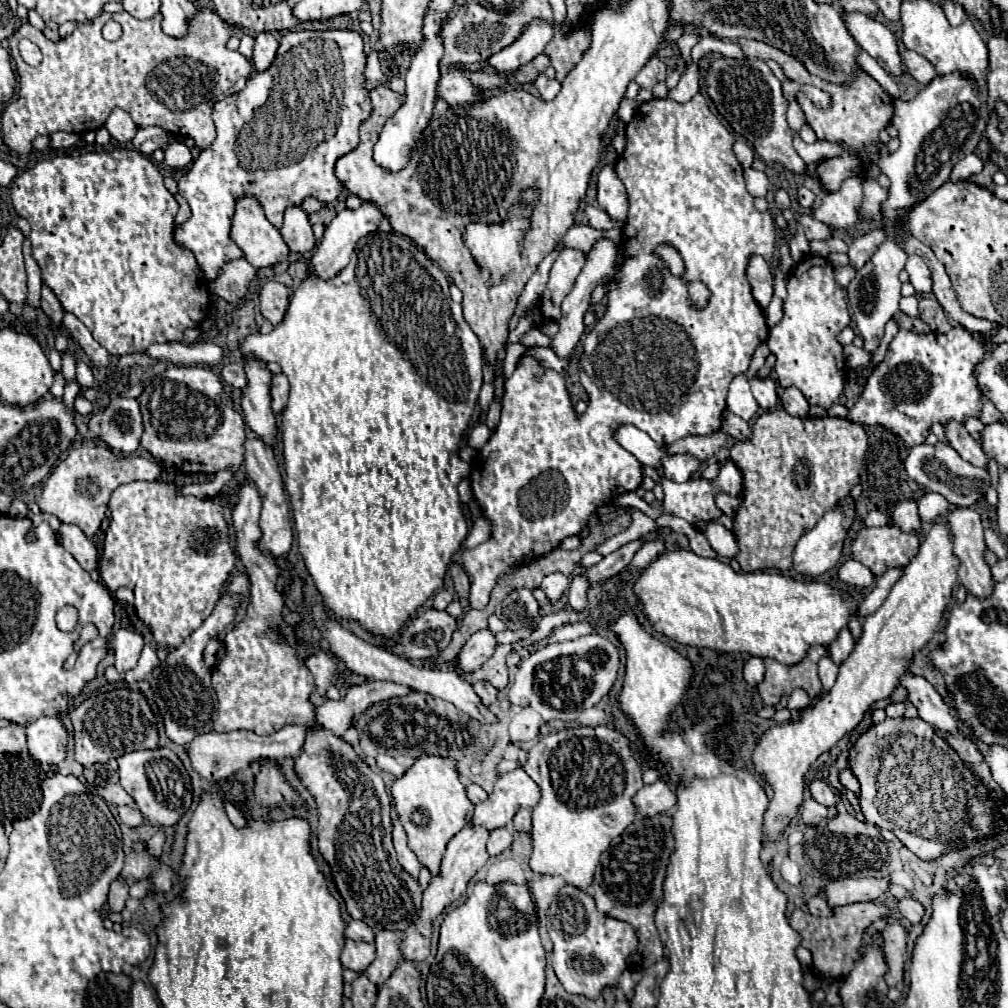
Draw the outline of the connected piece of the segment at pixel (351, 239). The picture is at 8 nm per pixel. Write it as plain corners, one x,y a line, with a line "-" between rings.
361,202
361,206
355,208
355,210
343,208
333,218
333,222
325,228
325,236
323,236
321,244
317,246
317,250
311,256
309,270
311,270
311,266
315,266
315,274
323,274
323,278
331,278
331,274
337,274
339,270
343,270
343,266
347,266
347,262
351,258
351,250
355,250
359,238
367,236
369,232
375,232
383,218
385,218
383,212
373,202

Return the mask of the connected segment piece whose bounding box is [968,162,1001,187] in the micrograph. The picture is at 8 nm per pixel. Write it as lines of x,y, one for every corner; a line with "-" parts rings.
987,162
982,172
977,175
971,176
968,181
982,187
987,187
992,183
992,177
993,174
995,174
995,170
1001,170
1001,168
999,168
999,166
995,166
995,164
991,164
991,162

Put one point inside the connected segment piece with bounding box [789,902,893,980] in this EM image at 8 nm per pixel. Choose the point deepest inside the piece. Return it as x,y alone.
834,942

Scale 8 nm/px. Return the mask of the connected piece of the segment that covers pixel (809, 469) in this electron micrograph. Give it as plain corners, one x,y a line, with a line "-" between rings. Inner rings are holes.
783,408
761,412
753,424
751,438
735,442
731,446
731,460
743,472
743,504
735,514
735,536
739,540
737,562
741,564
741,570
755,572
775,568
781,572
789,572
793,568
795,542
807,530
811,530
815,522
819,522
819,514
823,514
823,510
831,510
831,506
835,506
835,502
843,498
843,494
849,494
849,490
859,482
859,466
865,452
867,436
863,426
847,418
795,418
789,416
-
795,468
803,468
801,480

